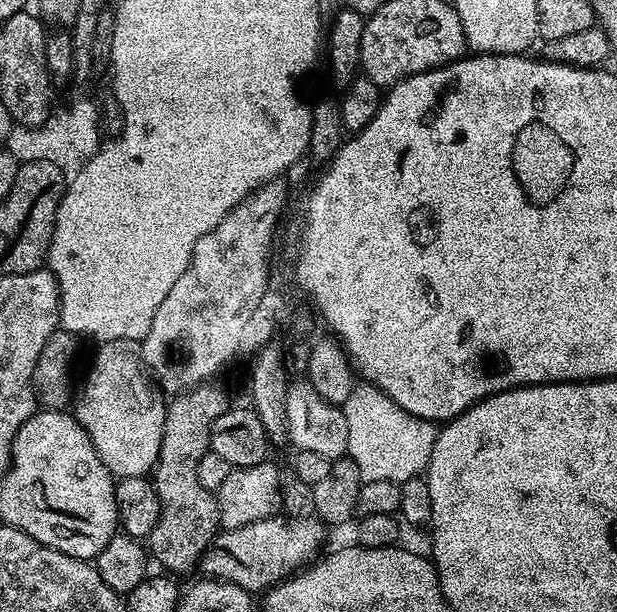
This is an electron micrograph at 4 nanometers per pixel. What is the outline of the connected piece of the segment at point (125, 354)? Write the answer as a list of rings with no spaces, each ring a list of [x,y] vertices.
[[[105,341],[97,349],[100,350],[88,369],[84,390],[74,397],[76,422],[92,440],[109,473],[117,478],[151,474],[164,442],[165,398],[154,388],[142,364],[137,342]]]

